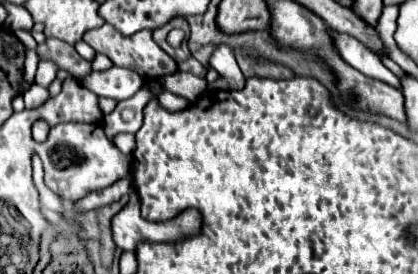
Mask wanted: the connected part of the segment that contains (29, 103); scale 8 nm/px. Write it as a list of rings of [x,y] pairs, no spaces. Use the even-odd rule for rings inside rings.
[[[31,85],[31,89],[23,93],[23,99],[25,99],[27,109],[35,109],[35,107],[43,105],[49,99],[49,91],[41,85]]]

